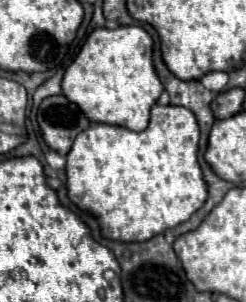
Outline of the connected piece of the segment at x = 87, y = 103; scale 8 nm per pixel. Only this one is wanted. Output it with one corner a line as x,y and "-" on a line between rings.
118,26
116,30
110,28
96,28
74,62
66,68
64,80
62,80
62,92
70,102
74,102
88,118
90,122
102,122
102,124
116,124
124,126
128,130
144,130
150,120
150,108
158,102
160,94
164,92
164,86
158,78
154,60
152,60
154,40
142,26

